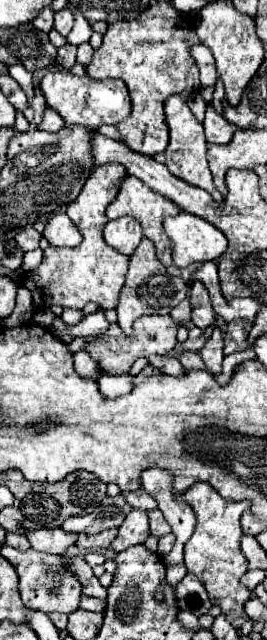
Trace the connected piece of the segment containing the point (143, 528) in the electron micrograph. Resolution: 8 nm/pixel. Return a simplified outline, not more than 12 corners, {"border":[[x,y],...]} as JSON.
{"border":[[132,508],[110,544],[114,552],[144,544],[148,514]]}

